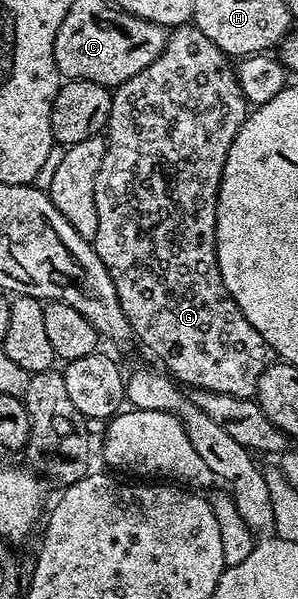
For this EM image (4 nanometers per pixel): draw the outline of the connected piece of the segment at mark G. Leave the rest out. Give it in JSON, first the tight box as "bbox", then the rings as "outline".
{"bbox":[93,25,273,399],"outline":[[[193,25],[176,27],[168,34],[165,49],[159,54],[157,61],[153,61],[153,65],[141,69],[137,77],[129,77],[129,81],[112,90],[101,169],[97,169],[97,181],[93,189],[97,205],[97,237],[93,240],[93,246],[117,289],[117,301],[129,321],[132,336],[136,340],[139,338],[164,363],[162,366],[169,372],[171,379],[178,381],[184,388],[200,387],[206,391],[229,393],[242,399],[254,396],[261,373],[265,373],[265,369],[273,362],[273,352],[265,337],[261,337],[261,333],[257,333],[257,329],[253,329],[253,325],[245,321],[237,301],[233,301],[233,297],[225,289],[225,281],[221,281],[215,248],[215,218],[225,157],[229,153],[229,145],[233,145],[233,137],[237,137],[248,114],[248,101],[243,95],[236,68],[228,55],[217,49],[217,45],[209,41],[209,37],[201,33],[201,29]]]}

